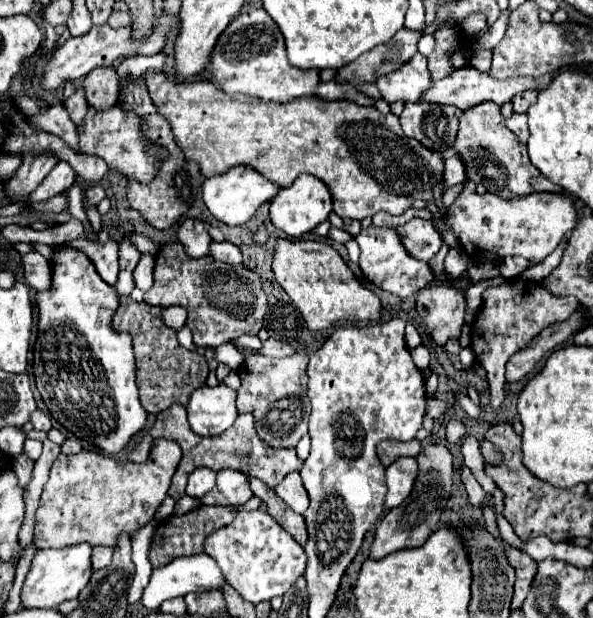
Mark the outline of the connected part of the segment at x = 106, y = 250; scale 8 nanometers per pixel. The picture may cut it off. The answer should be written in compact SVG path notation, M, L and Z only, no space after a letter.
M76 239L70 243L70 247L84 251L92 259L100 277L108 285L116 283L116 277L118 277L118 243L114 239L108 239L106 243L90 241L90 239Z

